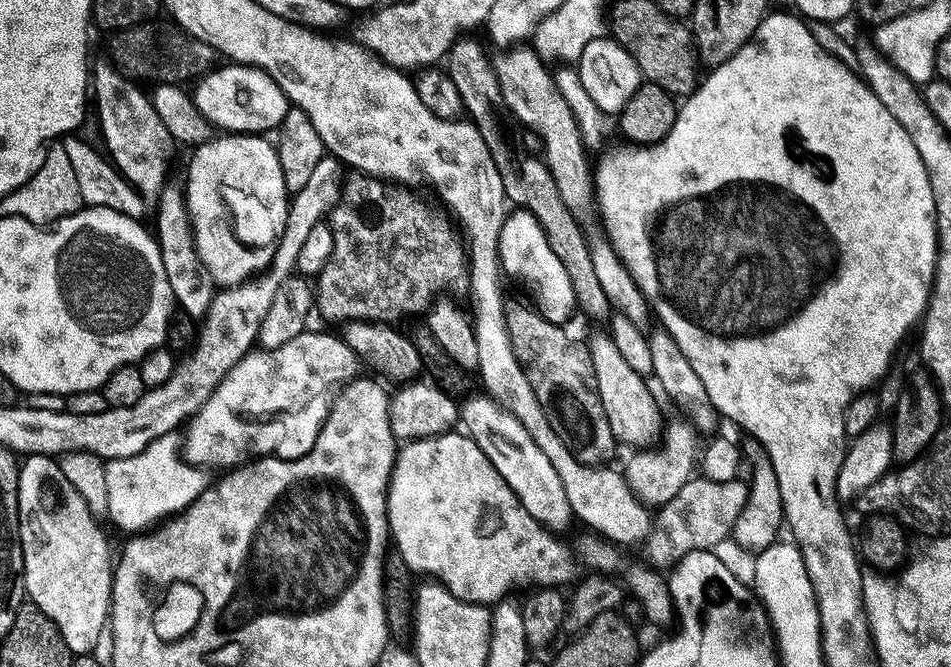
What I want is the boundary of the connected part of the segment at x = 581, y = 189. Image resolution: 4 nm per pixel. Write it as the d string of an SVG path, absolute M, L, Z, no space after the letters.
M516 46L505 51L499 61L495 61L496 77L502 86L502 98L508 111L526 129L544 140L543 155L548 169L552 171L554 182L562 194L562 202L577 218L585 218L596 208L594 174L589 168L590 152L584 147L579 124L571 113L562 94L556 88L553 75L544 66L545 61L532 46Z

